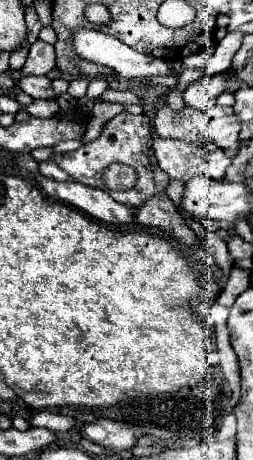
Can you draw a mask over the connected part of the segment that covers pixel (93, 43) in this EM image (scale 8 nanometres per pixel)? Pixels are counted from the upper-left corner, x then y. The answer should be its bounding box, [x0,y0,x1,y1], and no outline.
[73,28,181,78]

